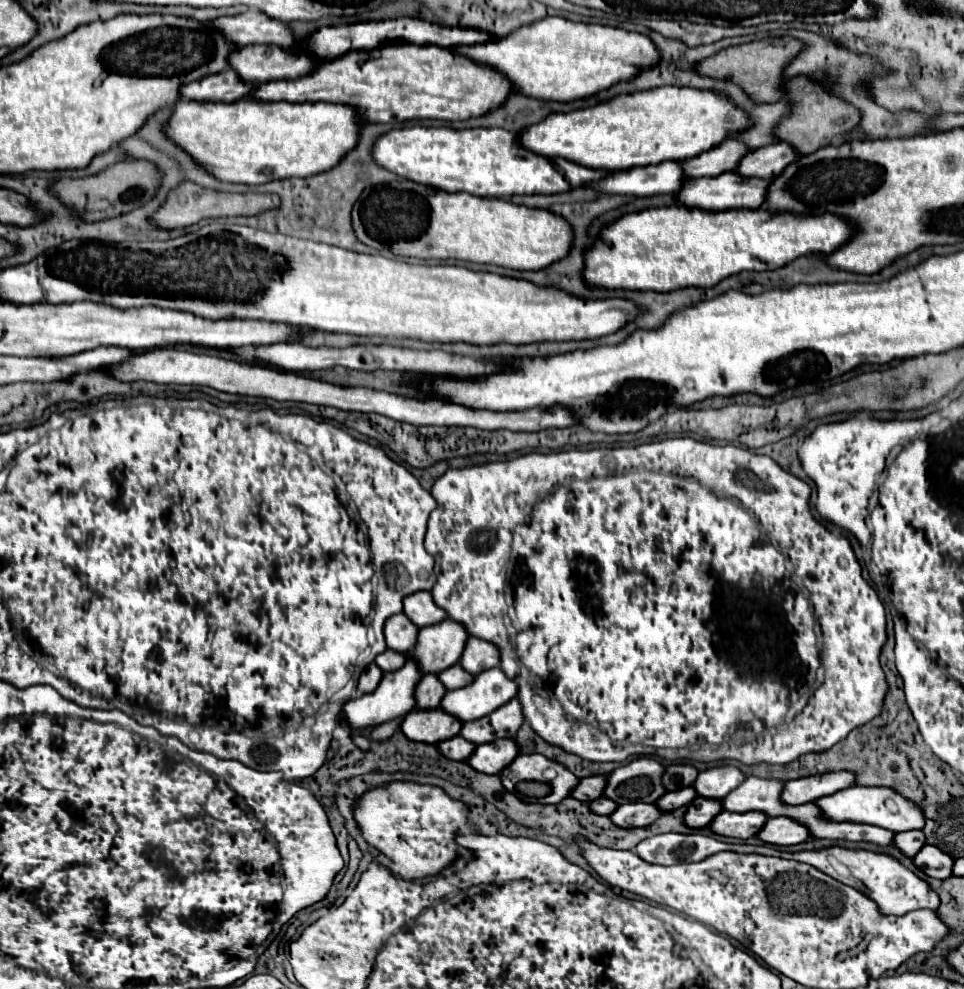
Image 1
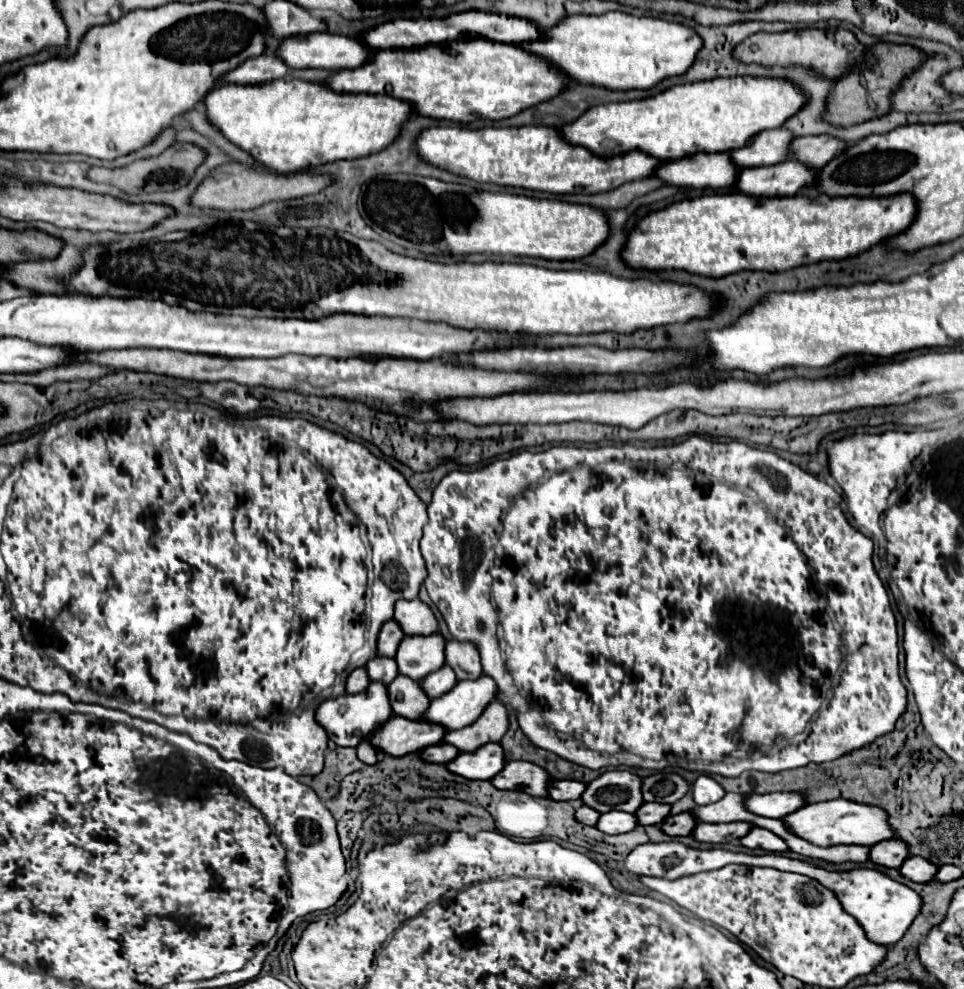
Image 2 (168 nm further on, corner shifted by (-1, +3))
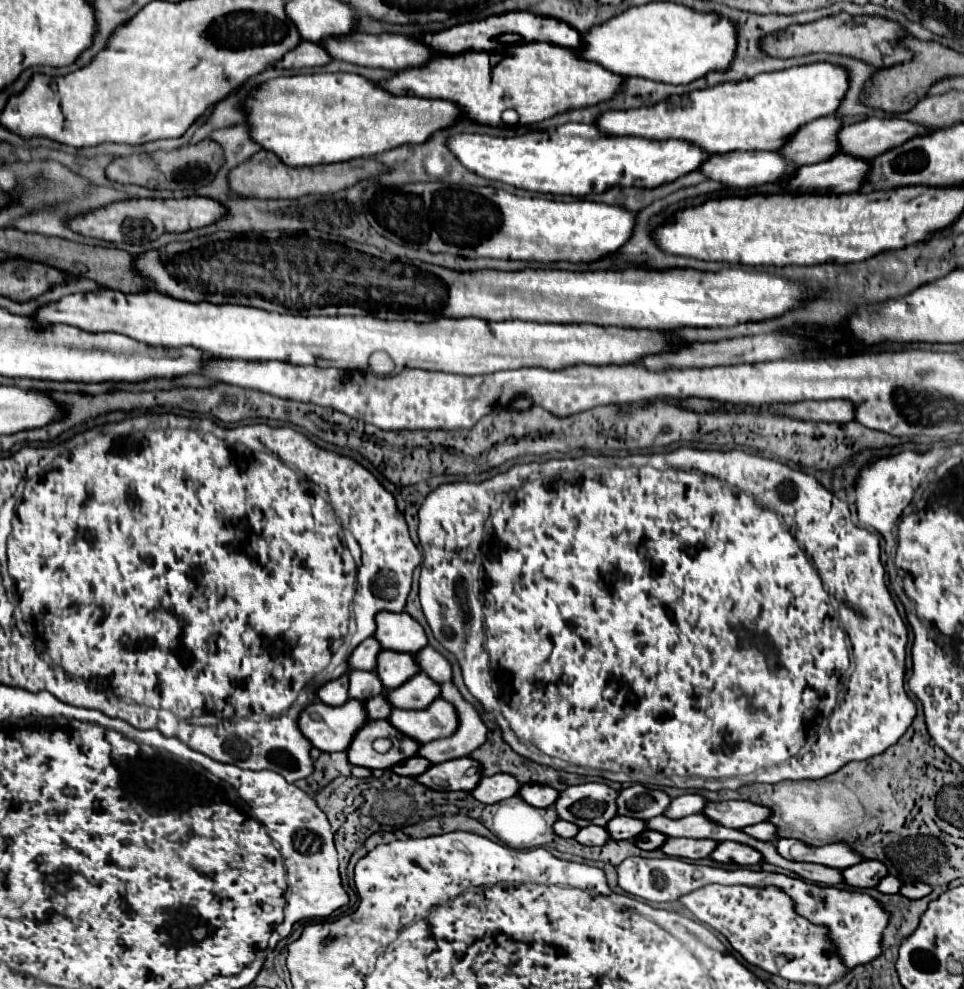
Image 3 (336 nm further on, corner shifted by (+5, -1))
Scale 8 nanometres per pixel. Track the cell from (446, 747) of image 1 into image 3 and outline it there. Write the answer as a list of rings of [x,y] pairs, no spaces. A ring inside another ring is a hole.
[[[417,754],[417,756],[411,756],[411,758],[403,760],[403,764],[395,764],[391,770],[393,770],[393,772],[399,772],[401,776],[419,776],[419,774],[423,774],[429,766],[431,766],[431,762]]]

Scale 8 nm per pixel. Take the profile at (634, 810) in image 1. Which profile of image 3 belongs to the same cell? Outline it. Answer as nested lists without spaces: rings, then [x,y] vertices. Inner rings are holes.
[[[587,826],[587,828],[581,828],[579,834],[575,836],[577,842],[587,844],[587,846],[591,846],[591,844],[593,846],[603,846],[609,838],[611,836],[609,836],[607,828],[603,828],[603,826]]]

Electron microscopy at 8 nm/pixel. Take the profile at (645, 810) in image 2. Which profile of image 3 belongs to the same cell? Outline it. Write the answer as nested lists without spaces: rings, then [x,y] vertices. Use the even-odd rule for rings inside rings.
[[[615,816],[611,824],[607,824],[607,830],[611,832],[611,838],[615,840],[631,840],[637,834],[645,830],[645,822],[639,818],[627,818],[627,816]]]

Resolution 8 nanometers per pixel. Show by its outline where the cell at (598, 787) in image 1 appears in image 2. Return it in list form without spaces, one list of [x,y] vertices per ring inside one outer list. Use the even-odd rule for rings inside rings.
[[[551,780],[547,788],[551,800],[579,800],[583,790],[585,784],[577,780]]]

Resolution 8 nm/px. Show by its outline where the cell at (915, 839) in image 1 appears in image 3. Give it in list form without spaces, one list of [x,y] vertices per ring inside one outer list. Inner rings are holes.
[[[861,860],[859,864],[843,870],[845,882],[855,888],[877,886],[879,880],[885,876],[887,876],[887,866],[879,860]]]

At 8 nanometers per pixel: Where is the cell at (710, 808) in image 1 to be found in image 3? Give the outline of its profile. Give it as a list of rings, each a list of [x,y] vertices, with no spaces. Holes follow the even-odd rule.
[[[647,828],[635,838],[635,844],[643,850],[655,850],[655,848],[661,848],[665,840],[667,840],[667,836],[663,836],[661,832],[653,832]]]

